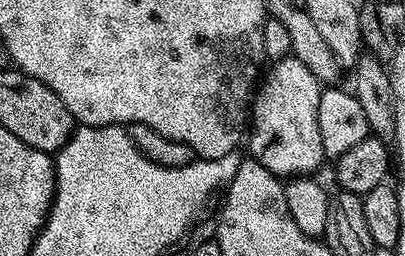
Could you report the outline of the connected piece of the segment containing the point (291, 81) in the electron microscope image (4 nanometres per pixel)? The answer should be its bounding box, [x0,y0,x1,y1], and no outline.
[247,58,326,178]

